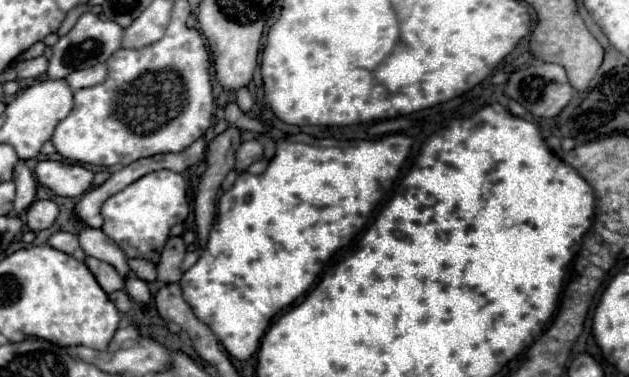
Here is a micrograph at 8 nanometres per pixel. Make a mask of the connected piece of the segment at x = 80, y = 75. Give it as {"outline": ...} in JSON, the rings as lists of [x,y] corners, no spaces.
{"outline":[[[96,64],[92,68],[84,68],[84,70],[76,70],[72,74],[68,74],[64,80],[72,90],[80,90],[80,88],[88,88],[88,86],[96,86],[104,80],[106,76],[106,66],[104,64]]]}

